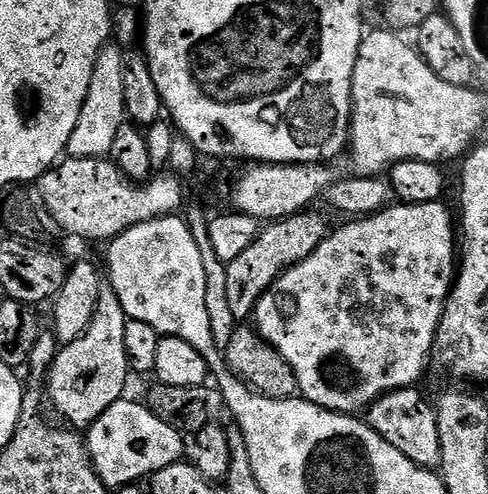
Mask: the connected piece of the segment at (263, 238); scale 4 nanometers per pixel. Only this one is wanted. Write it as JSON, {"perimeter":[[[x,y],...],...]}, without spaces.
{"perimeter":[[[316,208],[302,210],[288,218],[269,221],[249,247],[227,263],[225,296],[231,317],[236,320],[247,319],[244,317],[247,314],[249,317],[255,311],[256,301],[272,287],[274,280],[281,278],[294,264],[306,260],[306,256],[310,256],[310,252],[314,252],[314,248],[318,248],[318,244],[322,244],[322,240],[326,240],[329,233],[327,216],[319,214]]]}

